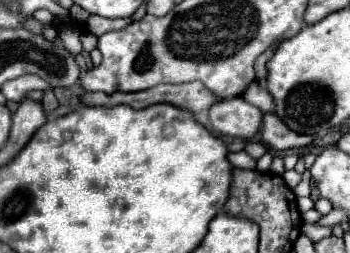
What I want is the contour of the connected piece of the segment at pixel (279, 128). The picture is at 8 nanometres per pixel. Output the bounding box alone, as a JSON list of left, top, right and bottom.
[258,113,312,151]

